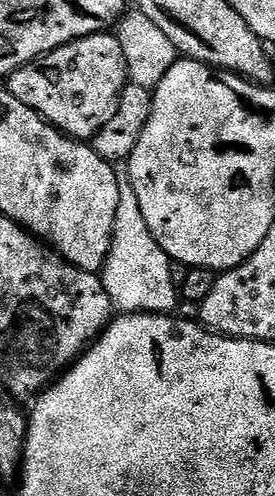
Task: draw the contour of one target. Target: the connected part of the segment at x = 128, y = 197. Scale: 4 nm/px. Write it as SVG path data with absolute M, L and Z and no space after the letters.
M131 189L120 192L118 209L112 226L112 244L104 258L102 284L113 308L120 313L167 315L175 312L178 295L170 279L168 254L154 241L138 209L138 201Z

